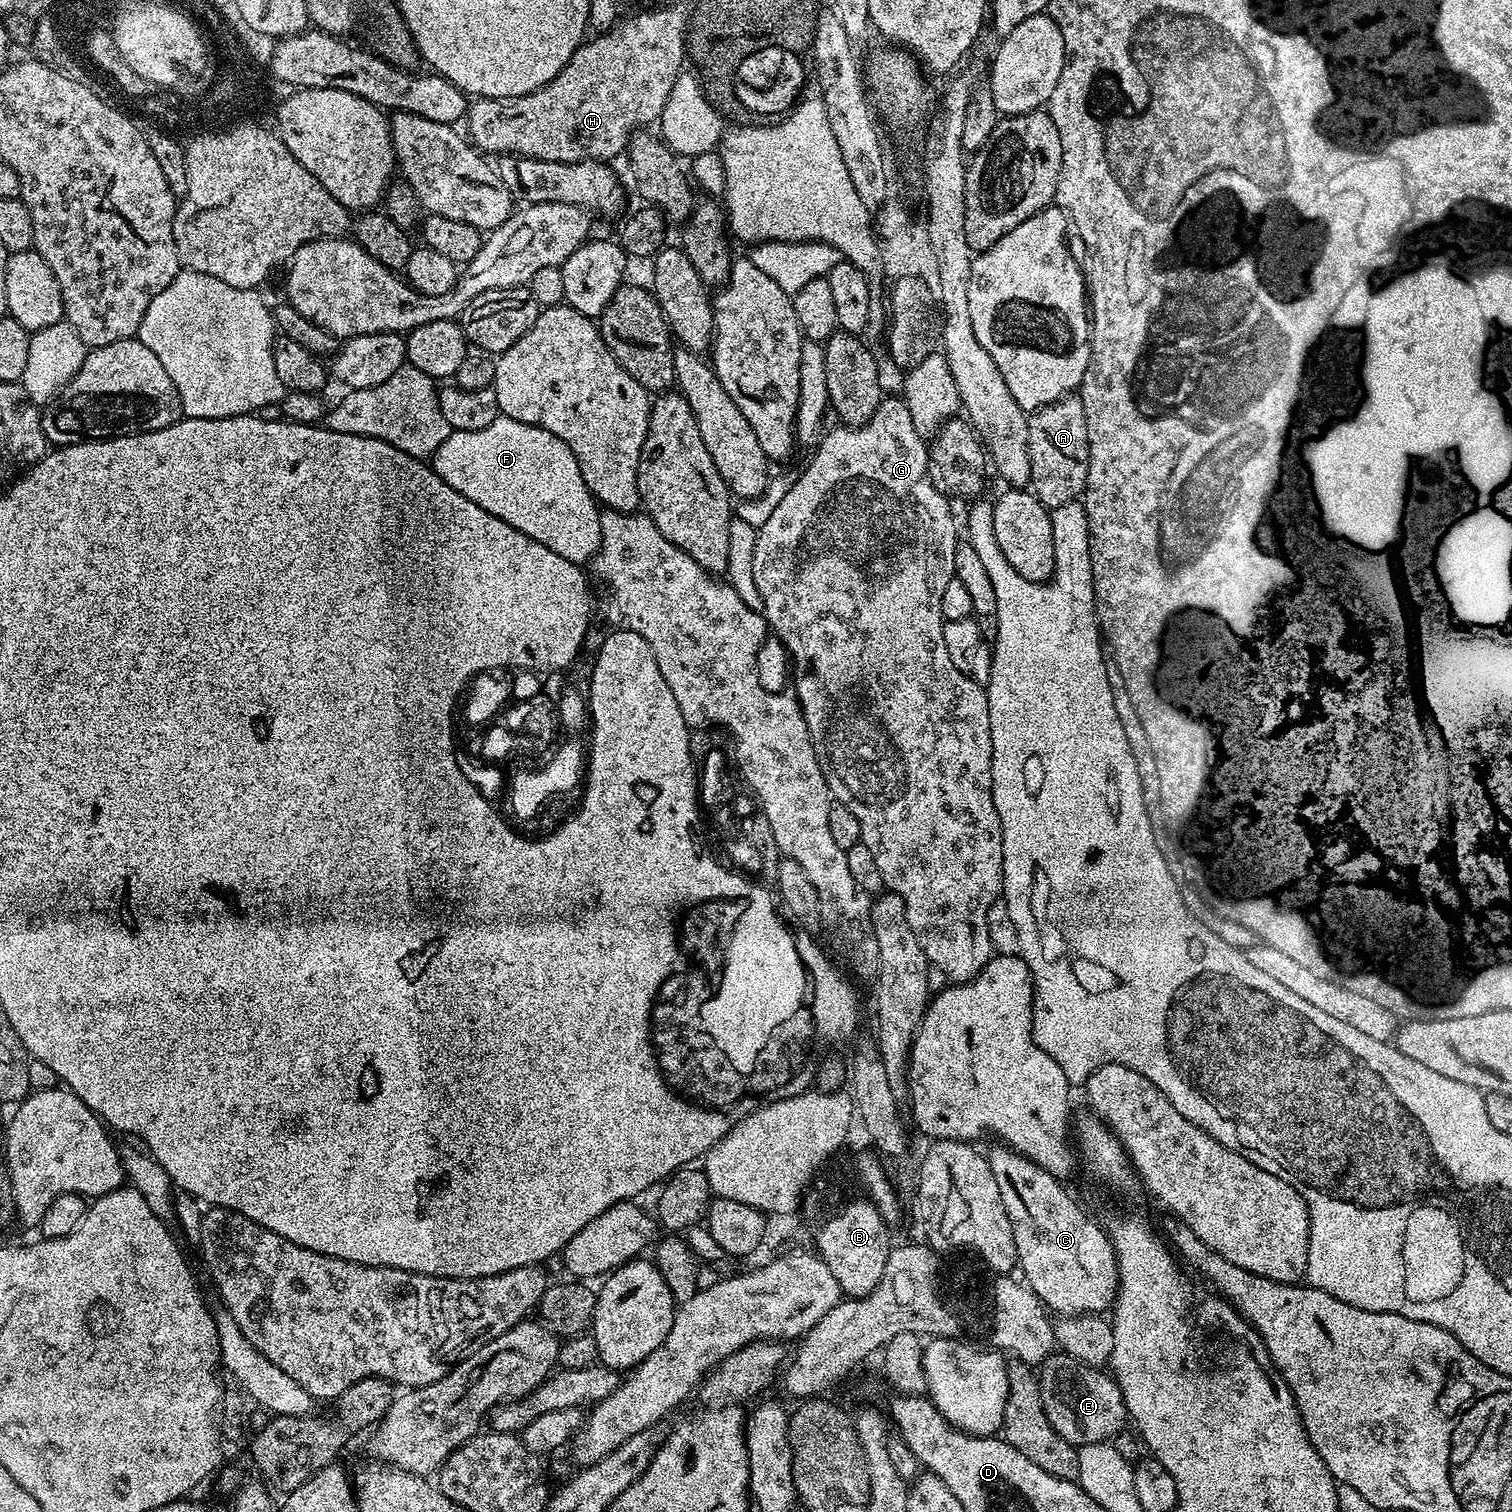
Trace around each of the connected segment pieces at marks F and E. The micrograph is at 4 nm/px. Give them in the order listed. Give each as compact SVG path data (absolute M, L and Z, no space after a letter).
M501 414L494 422L490 422L490 426L486 426L486 430L452 431L446 438L446 442L442 442L442 446L438 446L438 450L432 453L430 463L438 474L438 478L442 478L442 482L446 482L446 486L458 490L458 494L462 494L462 498L470 498L470 502L474 502L474 506L482 506L482 510L486 510L486 514L494 514L494 518L502 518L502 522L506 522L506 526L514 526L514 530L526 534L526 538L534 538L534 542L542 542L542 546L546 546L546 550L554 550L554 554L566 558L566 562L574 562L581 566L587 565L587 560L589 563L599 550L602 542L601 505L586 486L586 478L582 478L578 458L570 450L570 446L566 442L562 442L562 438L550 434L550 430L542 430L538 426L523 424L514 418Z
M1056 1350L1038 1366L1038 1379L1042 1410L1046 1410L1046 1418L1050 1422L1050 1426L1054 1426L1054 1430L1058 1430L1058 1434L1062 1434L1062 1438L1066 1438L1066 1442L1077 1446L1103 1444L1111 1441L1117 1432L1125 1431L1126 1425L1129 1423L1126 1402L1122 1398L1122 1390L1107 1371L1091 1368L1086 1362Z

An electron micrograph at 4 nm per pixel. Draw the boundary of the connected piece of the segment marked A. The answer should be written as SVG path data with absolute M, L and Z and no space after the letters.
M1069 394L1063 400L1042 406L1028 416L1028 449L1030 450L1031 491L1051 510L1077 499L1083 493L1088 477L1088 423L1079 395Z

